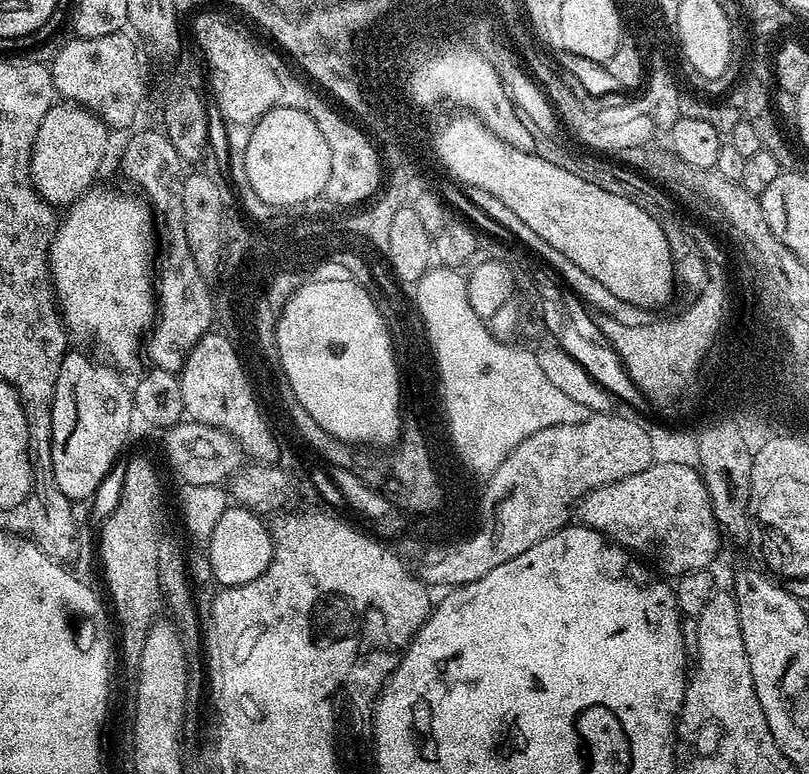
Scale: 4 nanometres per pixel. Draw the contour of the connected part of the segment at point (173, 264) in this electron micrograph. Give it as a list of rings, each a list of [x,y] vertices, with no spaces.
[[[170,230],[170,247],[168,247],[168,234],[164,242],[164,272],[155,269],[154,291],[158,311],[156,319],[146,336],[146,348],[152,351],[151,363],[162,370],[170,370],[179,374],[184,369],[184,359],[190,350],[194,350],[197,344],[195,337],[201,335],[210,323],[207,292],[196,276],[196,269],[193,268],[188,256],[188,250],[184,245],[183,231]]]

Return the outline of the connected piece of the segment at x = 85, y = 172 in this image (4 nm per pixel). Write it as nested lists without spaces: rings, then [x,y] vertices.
[[[56,102],[50,110],[46,110],[46,118],[42,118],[42,126],[38,126],[38,138],[34,138],[32,157],[30,158],[30,174],[32,187],[38,195],[57,210],[67,209],[83,192],[97,183],[96,175],[104,164],[104,155],[108,152],[108,135],[110,129],[103,120],[67,102]]]

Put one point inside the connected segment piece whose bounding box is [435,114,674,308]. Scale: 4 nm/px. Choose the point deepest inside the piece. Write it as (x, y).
(625, 250)

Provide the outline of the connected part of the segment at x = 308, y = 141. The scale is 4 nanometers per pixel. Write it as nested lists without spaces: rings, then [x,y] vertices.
[[[275,108],[251,125],[243,145],[249,152],[250,175],[256,192],[264,201],[292,203],[312,197],[319,184],[324,184],[330,166],[330,146],[322,138],[322,130],[302,110]]]

